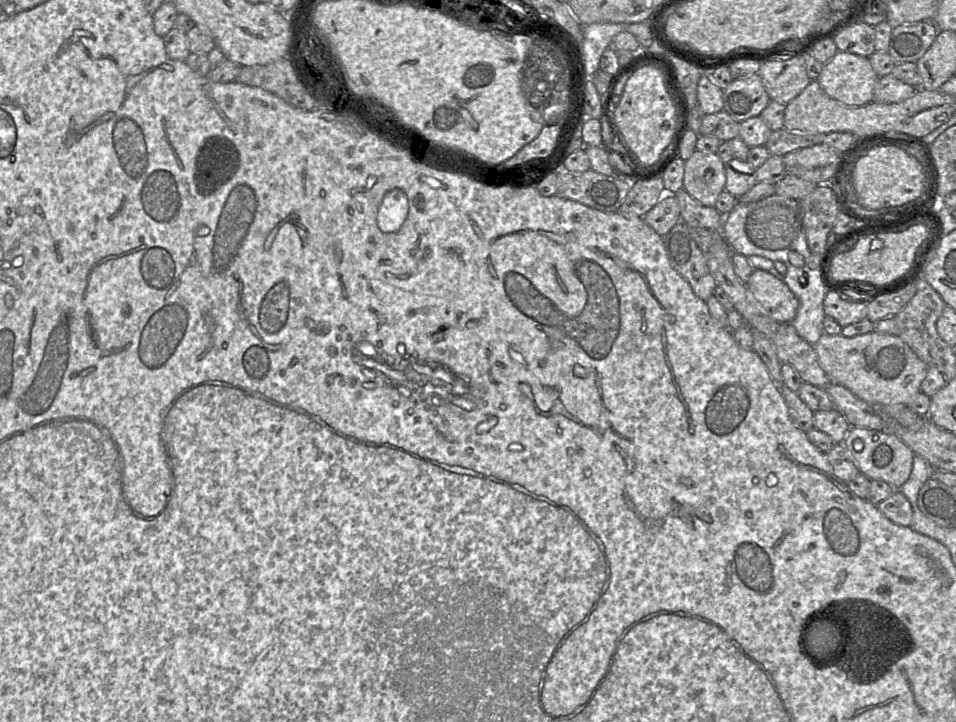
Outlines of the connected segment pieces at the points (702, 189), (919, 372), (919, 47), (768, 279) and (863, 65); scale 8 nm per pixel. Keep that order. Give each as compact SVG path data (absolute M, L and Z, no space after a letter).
M695 150L685 161L683 189L702 205L714 207L725 183L725 163L716 153Z
M869 332L845 337L823 333L813 346L830 382L844 386L872 406L909 405L927 375L926 364L896 335Z
M920 21L894 27L888 52L895 64L917 62L930 48L939 29L933 21Z
M754 268L746 286L761 309L774 321L790 323L796 316L799 300L784 280Z
M838 50L823 64L817 81L829 97L847 105L863 106L874 100L878 79L869 57Z

